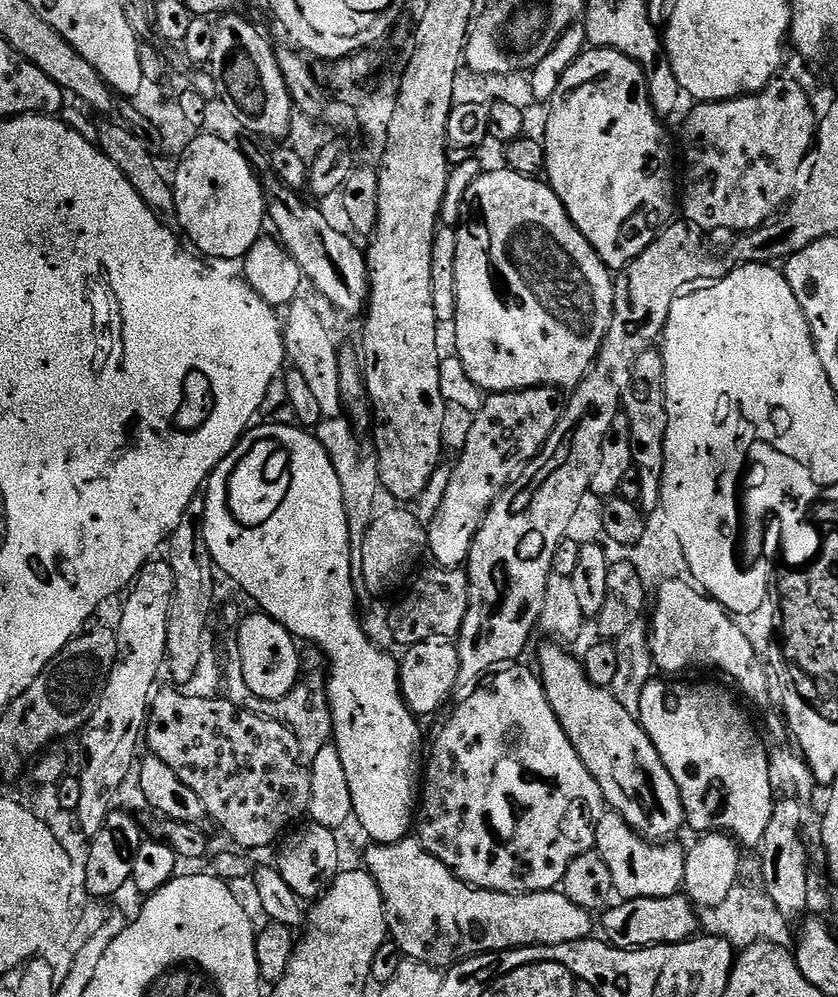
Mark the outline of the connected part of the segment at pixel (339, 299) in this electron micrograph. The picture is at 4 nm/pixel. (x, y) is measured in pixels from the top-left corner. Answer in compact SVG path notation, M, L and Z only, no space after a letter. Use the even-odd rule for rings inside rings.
M247 149L246 155L257 173L263 174L266 189L266 216L276 227L275 235L304 272L305 281L313 284L334 307L348 316L356 316L370 304L370 281L365 253L344 232L339 232L312 204L300 201L301 193L284 183L281 177L269 170L270 156L267 151ZM266 172L266 174L264 173Z

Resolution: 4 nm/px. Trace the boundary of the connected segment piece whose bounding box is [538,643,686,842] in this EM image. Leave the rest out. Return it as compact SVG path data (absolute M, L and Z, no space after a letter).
M559 643L544 644L540 648L540 668L538 675L543 683L545 696L549 700L554 714L562 730L576 747L576 753L582 758L586 770L590 770L592 777L598 782L602 799L611 811L619 812L621 818L645 840L664 842L686 824L684 807L676 780L670 778L668 766L662 762L660 749L656 748L645 734L639 719L628 712L625 706L612 696L608 688L600 688L588 680L584 672L583 663L572 656Z

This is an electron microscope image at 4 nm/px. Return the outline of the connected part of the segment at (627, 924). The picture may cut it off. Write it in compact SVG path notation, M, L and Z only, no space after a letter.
M684 894L666 898L634 898L613 903L599 917L598 928L604 931L603 939L614 948L655 948L657 944L680 944L693 939L698 932L698 912Z

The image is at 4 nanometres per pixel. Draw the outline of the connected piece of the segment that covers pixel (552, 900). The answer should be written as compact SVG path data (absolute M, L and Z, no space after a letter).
M414 836L405 837L403 840L392 844L373 845L366 854L365 867L367 871L373 876L375 882L383 896L383 903L385 904L385 917L387 920L392 916L392 900L398 900L400 904L408 904L408 951L404 953L407 959L414 960L417 963L430 965L437 970L446 970L458 963L463 963L469 958L480 956L484 953L490 952L504 952L508 949L515 948L535 948L545 944L569 944L570 942L578 942L579 940L589 939L594 932L594 916L593 913L587 912L582 906L574 906L574 902L570 902L570 898L564 896L563 891L553 890L550 892L491 892L485 888L473 888L463 880L458 879L453 875L451 869L447 868L444 863L434 858L429 852L422 847L419 839Z

